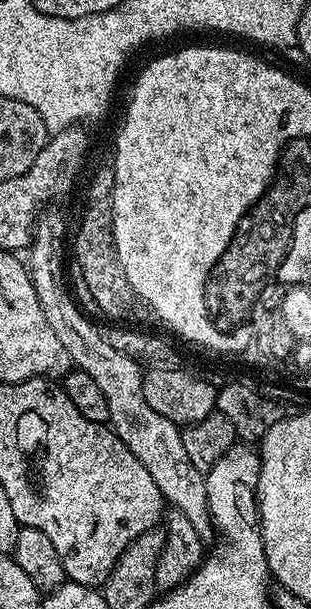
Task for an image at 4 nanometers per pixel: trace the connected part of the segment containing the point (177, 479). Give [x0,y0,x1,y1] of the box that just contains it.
[26,209,216,542]

